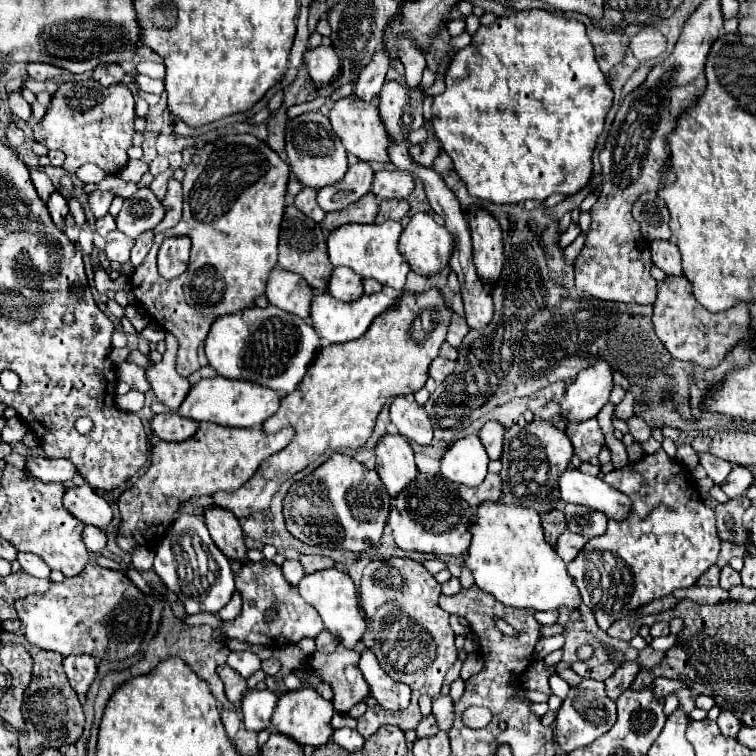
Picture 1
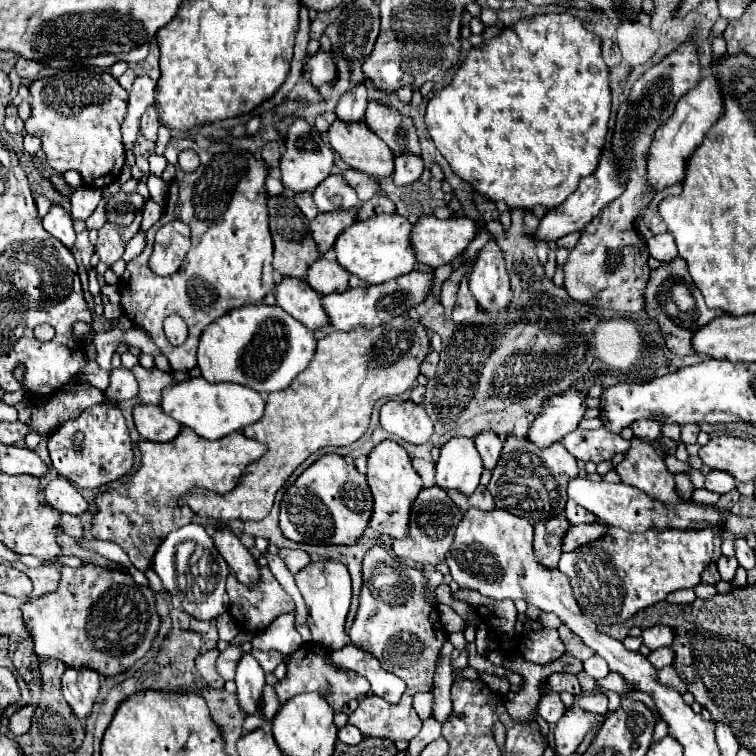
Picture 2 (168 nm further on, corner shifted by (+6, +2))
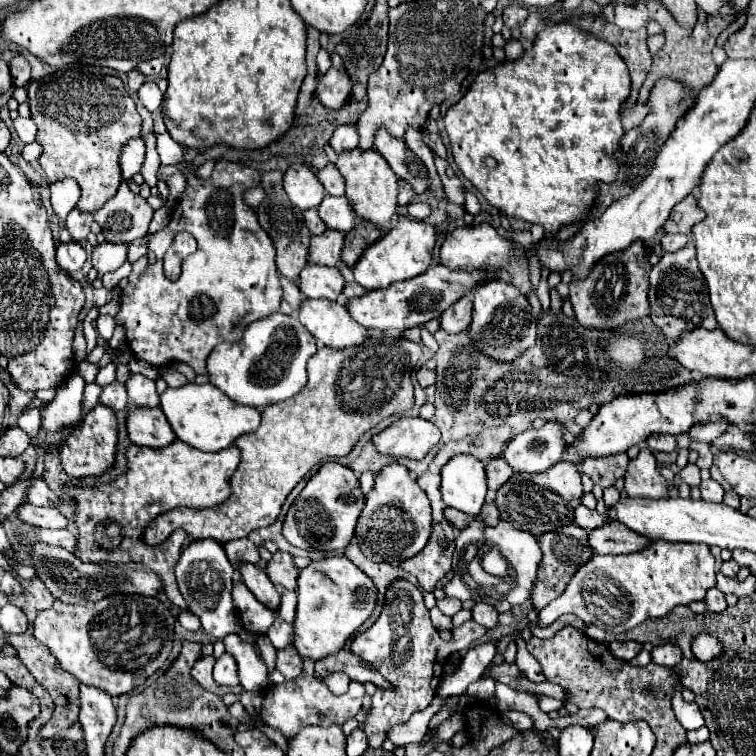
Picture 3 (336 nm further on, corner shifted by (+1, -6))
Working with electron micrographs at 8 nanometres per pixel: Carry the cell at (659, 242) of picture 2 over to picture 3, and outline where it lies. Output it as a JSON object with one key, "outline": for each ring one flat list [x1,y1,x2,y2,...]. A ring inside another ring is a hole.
{"outline":[[665,234,661,238,661,246,663,246,663,252,677,252,681,250,685,244,687,244,687,236,685,234]]}

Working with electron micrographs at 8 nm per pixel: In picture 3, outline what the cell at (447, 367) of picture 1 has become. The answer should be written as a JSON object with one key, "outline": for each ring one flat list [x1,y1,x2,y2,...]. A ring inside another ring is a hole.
{"outline":[[427,360,417,368,417,382,421,388,435,384,435,360]]}

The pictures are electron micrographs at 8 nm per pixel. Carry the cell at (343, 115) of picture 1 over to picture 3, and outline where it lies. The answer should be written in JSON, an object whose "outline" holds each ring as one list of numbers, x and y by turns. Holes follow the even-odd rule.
{"outline":[[351,150,349,154,341,154,337,158,337,168,345,178,345,196,355,210,357,218,365,222,373,222,377,228,385,232,391,230,391,220,397,214,397,176,377,154,375,150]]}

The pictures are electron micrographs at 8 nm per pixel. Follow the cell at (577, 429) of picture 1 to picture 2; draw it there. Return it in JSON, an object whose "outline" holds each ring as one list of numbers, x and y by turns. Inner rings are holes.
{"outline":[[576,428,574,432,564,436,562,444,564,444,564,448,570,450,570,454,574,458,580,458,584,462,592,460,596,464,602,460,610,460,614,454,630,448,628,440,624,440,620,434,608,432,604,428,600,428,600,430]]}

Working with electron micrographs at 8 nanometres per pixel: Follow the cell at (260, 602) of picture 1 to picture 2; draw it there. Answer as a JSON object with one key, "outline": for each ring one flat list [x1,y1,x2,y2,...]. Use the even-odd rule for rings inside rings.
{"outline":[[264,566,260,570,260,580,256,584,252,584,252,586,246,586,246,584,238,582,238,578,234,574,230,574,228,580,226,580,226,592,230,596,230,616,234,616,234,620,240,624,240,628,248,630,248,632,266,630,280,614,296,610,292,598,282,590,282,586,272,576,268,566]]}

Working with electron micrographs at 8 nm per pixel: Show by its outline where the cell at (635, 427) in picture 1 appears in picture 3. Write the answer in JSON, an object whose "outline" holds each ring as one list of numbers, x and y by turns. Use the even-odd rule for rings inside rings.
{"outline":[[653,434,647,440,649,450,661,450,661,452,673,452,677,450,677,440,671,434]]}

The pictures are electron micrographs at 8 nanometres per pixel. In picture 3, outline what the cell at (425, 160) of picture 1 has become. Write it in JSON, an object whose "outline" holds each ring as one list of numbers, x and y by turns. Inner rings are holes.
{"outline":[[399,182,399,206,409,206,413,198,413,188,407,182]]}

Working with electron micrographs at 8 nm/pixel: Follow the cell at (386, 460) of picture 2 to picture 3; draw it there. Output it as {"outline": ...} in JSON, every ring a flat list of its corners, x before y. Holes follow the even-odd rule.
{"outline":[[391,464,374,478,374,487,366,495,365,506,355,526,355,536,363,554,373,562,397,562,421,552,431,536,431,504,427,494,409,476,401,464]]}

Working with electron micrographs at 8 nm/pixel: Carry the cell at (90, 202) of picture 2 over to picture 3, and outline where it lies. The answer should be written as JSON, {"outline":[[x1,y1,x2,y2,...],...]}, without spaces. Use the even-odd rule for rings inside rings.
{"outline":[[71,210,67,220,65,220,65,228,69,230,69,234,73,236,75,242,83,242,89,234,91,222,93,222,91,214,81,214,79,210]]}

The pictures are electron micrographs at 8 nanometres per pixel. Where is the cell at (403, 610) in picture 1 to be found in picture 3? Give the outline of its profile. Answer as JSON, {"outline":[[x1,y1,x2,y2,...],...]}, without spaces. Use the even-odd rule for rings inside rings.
{"outline":[[407,580,393,582,387,590,387,602,377,622,367,632,357,634,351,642,351,652,355,656,369,662,387,682,395,684,393,692,379,690,371,698,371,710,363,728,370,748,381,748,387,728,405,724,411,718,411,712,423,710,433,700,443,680,443,658,449,658,457,648,461,648,461,640,443,642,439,638,439,632,429,620,429,610,423,604,421,590]]}

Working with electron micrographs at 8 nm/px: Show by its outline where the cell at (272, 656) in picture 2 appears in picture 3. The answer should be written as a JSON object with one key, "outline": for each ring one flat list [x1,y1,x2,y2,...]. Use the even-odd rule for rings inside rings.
{"outline":[[287,646,283,650,277,650,277,668,287,680,295,680,303,674,303,660,291,646]]}

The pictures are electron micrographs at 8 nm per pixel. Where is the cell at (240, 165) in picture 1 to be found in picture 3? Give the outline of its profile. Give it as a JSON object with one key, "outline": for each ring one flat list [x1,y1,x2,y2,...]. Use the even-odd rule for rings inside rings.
{"outline":[[217,162,217,164,215,164,215,170,213,170,213,174,211,174,211,178,207,178,207,180,197,178,197,176,195,176,195,170,187,170,185,176,187,176,187,188,185,188,185,192,183,192,183,198,175,204,175,208,173,208,173,212,171,212,169,224,167,224,161,232,155,232,155,234,149,238,149,246,147,246,147,248,149,248,149,252,153,252,153,254,157,256,157,262,155,262,153,266,149,266,147,256,141,256,141,258,133,264,133,270,131,270,131,274,129,274,129,284,127,284,127,288,121,292,121,310,115,314,115,322,117,322,117,326,123,326,123,330,125,330,125,342,127,342,127,346,133,350,133,354,135,354,137,360,143,360,143,362,147,362,147,364,151,364,151,366,167,366,167,364,171,364,173,360,175,360,175,362,185,362,185,364,189,364,197,374,207,374,207,356,211,354,211,350,213,350,217,344,221,344,221,342,239,342,239,340,243,338,245,328,247,328,251,322,261,320,261,318,267,318,267,316,279,312,279,304,281,304,281,284,279,284,279,272,277,272,277,268,275,268,275,246,273,246,269,234,265,234,265,230,261,230,261,226,259,226,259,222,257,222,257,216,255,216,255,210,253,210,251,206,247,206,247,204,243,202,243,198,241,198,245,190,259,186,259,172,253,170,253,168,241,166,241,164,233,164,233,162],[181,230,191,232,191,234,195,236,195,240,197,240,199,246,197,246,197,252,195,252,195,254,191,254,191,256,187,256,187,258,183,260,183,270,181,270,179,280,171,282,171,280,163,278,163,252,167,252,169,244,173,242,173,236,175,236,177,232,181,232]]}

